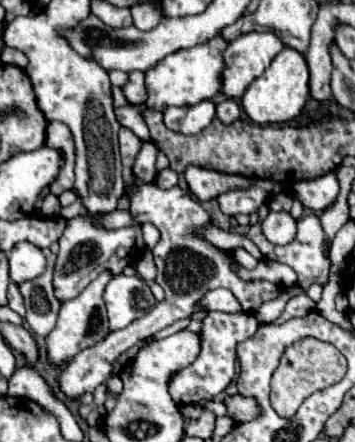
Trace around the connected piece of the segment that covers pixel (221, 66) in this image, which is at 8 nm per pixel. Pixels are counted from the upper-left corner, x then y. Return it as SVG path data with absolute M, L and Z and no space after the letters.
M222 35L214 37L208 43L202 43L192 49L176 51L174 55L168 55L162 59L156 67L146 71L146 89L148 89L148 101L142 107L154 107L158 111L164 111L168 105L196 105L200 101L212 99L222 89L222 73L226 69L222 51L228 47L228 41L224 41Z

